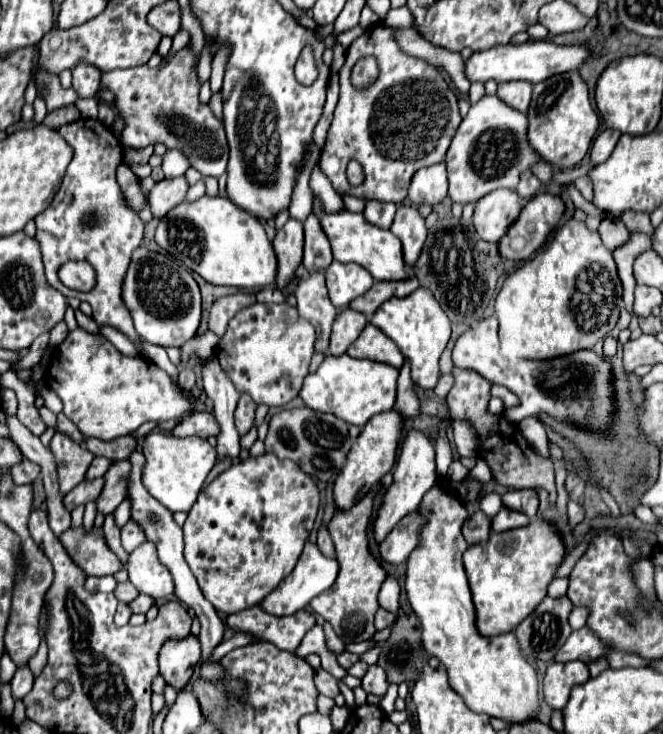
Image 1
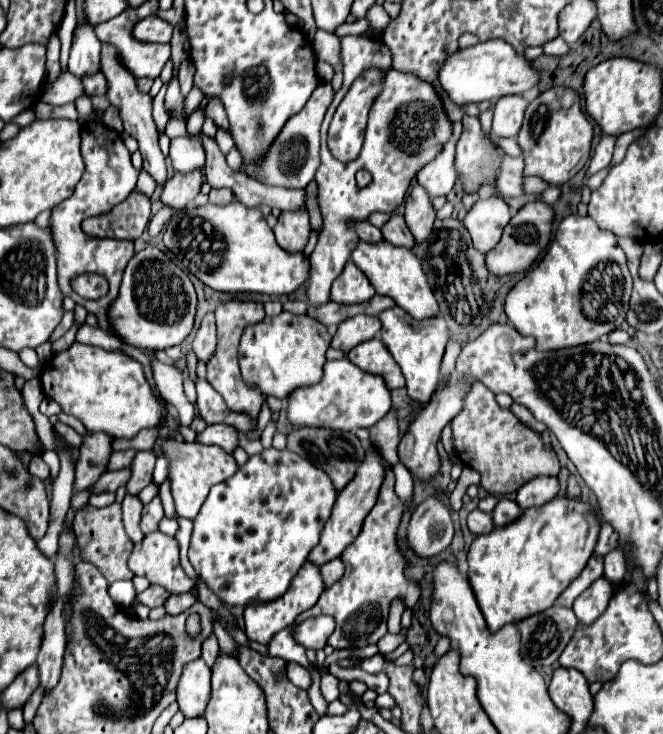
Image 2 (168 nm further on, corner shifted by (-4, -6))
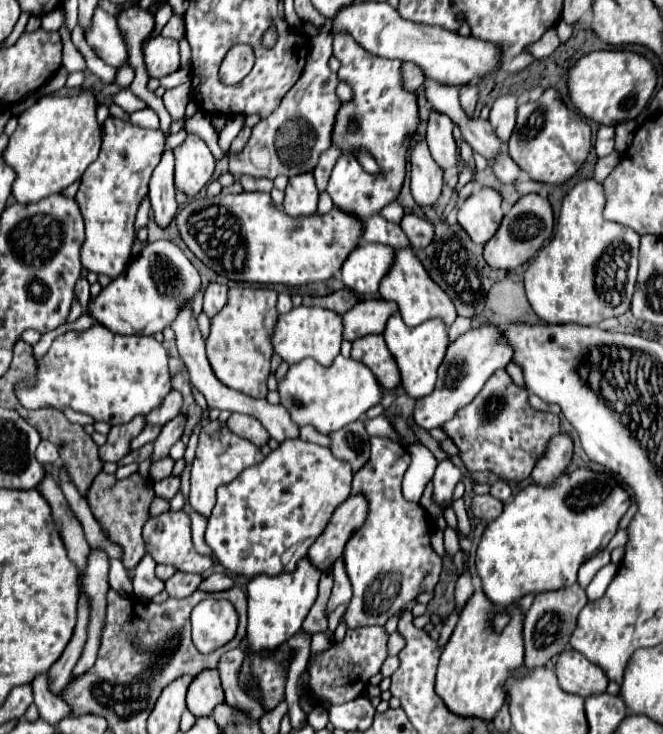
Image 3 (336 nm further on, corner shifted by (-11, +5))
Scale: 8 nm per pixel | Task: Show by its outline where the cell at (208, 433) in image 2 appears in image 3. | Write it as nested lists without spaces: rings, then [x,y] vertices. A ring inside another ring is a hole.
[[[232,413],[232,417],[228,419],[228,427],[232,429],[232,433],[252,441],[258,447],[264,447],[270,441],[268,431],[262,427],[260,421],[256,421],[250,415],[242,415],[242,413]]]

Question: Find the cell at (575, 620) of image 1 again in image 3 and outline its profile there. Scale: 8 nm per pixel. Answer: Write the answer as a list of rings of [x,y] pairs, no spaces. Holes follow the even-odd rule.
[[[608,563],[606,567],[602,567],[602,569],[596,573],[596,577],[592,579],[592,583],[590,583],[588,589],[586,589],[586,593],[588,593],[590,599],[598,599],[598,597],[604,595],[604,591],[606,591],[606,587],[610,585],[612,577],[616,575],[616,569],[618,569],[618,567],[616,567],[614,563]]]

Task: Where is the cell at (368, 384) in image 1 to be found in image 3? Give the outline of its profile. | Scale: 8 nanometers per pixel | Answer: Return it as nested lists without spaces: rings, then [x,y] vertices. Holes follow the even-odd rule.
[[[338,355],[330,367],[324,367],[312,359],[302,359],[290,365],[284,379],[278,381],[278,395],[280,405],[286,407],[296,425],[314,425],[320,433],[328,435],[352,421],[362,419],[370,407],[380,403],[382,389],[364,363]]]

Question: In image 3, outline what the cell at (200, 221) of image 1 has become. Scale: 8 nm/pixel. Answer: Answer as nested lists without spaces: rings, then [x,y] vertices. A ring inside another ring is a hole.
[[[238,193],[238,195],[218,195],[218,197],[196,197],[190,199],[176,215],[180,235],[188,249],[210,269],[232,279],[246,283],[280,283],[290,287],[300,287],[308,283],[328,281],[340,271],[346,257],[358,247],[364,231],[364,221],[356,215],[332,207],[326,215],[312,213],[308,217],[290,217],[282,209],[274,207],[270,193]]]

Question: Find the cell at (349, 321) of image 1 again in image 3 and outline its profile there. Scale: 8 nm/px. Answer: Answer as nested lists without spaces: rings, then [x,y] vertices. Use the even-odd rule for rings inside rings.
[[[362,299],[348,313],[344,313],[344,339],[356,341],[364,335],[382,333],[390,315],[398,313],[394,301]]]

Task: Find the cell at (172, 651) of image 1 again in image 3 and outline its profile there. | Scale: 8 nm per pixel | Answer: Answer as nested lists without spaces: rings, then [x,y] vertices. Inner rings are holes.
[[[218,671],[200,673],[188,689],[186,703],[188,703],[188,711],[194,717],[210,717],[214,707],[224,703],[224,691]]]

